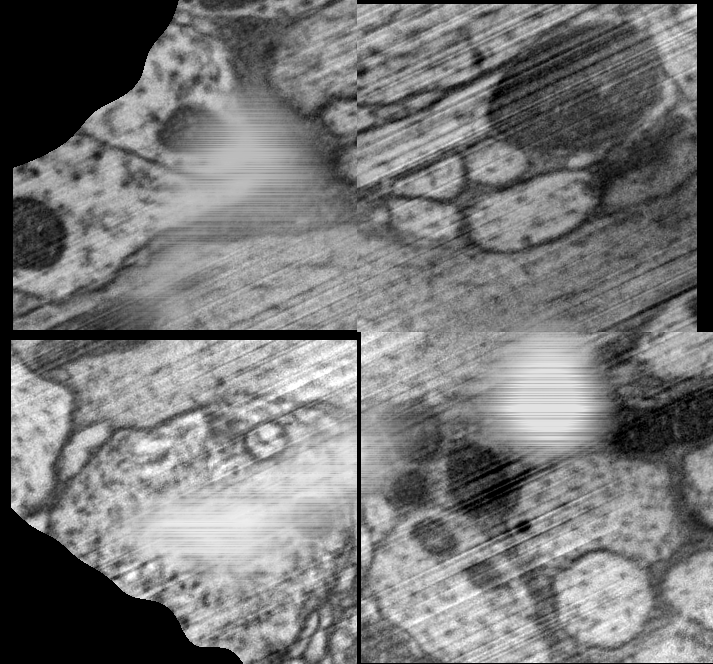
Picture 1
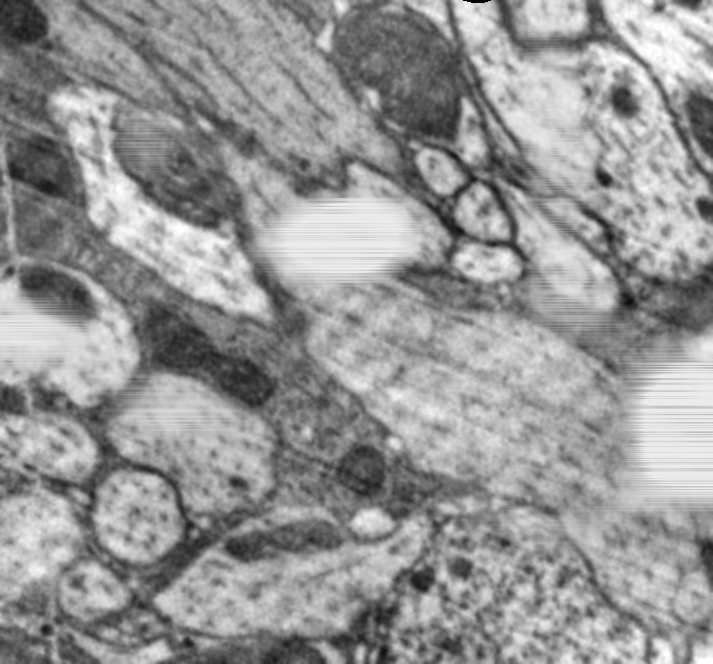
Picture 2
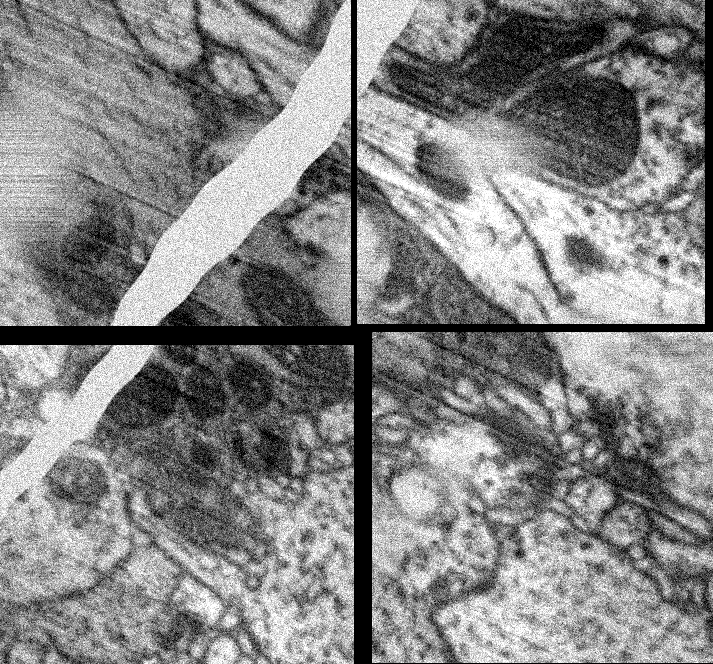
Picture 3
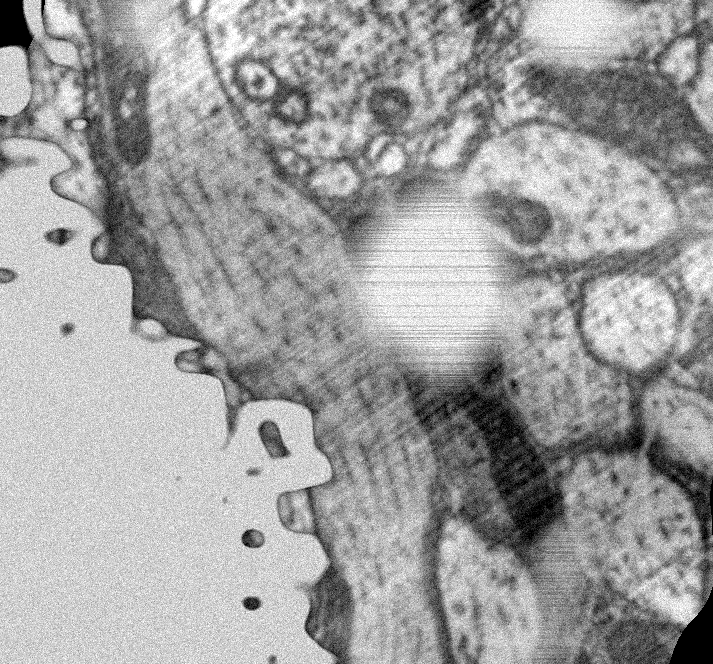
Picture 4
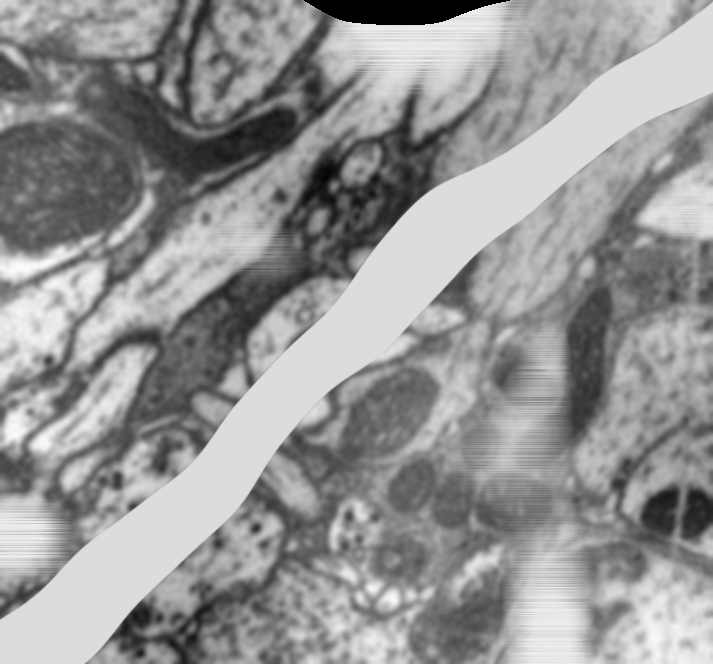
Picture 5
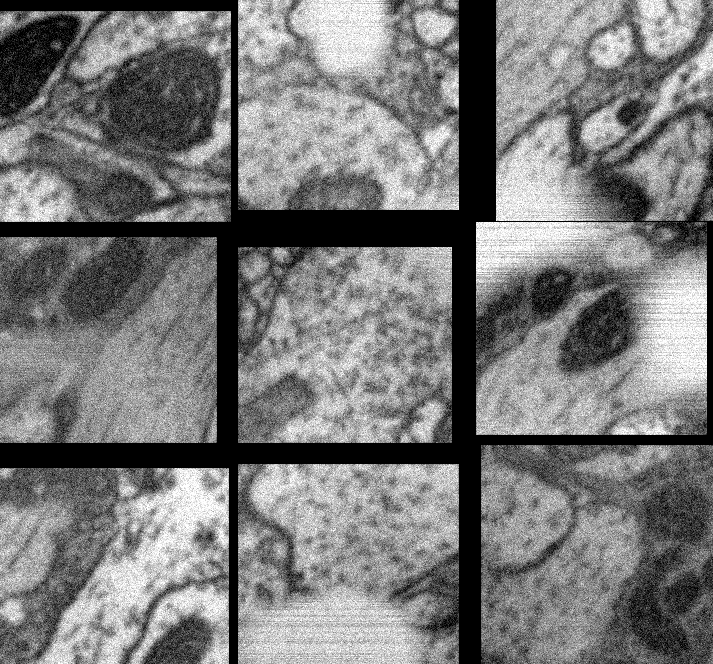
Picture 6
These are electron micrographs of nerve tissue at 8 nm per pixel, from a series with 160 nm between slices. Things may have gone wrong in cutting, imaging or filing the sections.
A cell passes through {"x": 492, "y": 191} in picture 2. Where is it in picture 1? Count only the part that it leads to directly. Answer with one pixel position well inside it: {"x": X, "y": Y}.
{"x": 439, "y": 178}

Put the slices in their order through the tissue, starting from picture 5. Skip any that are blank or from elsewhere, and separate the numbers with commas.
5, 3, 6, 4, 1, 2

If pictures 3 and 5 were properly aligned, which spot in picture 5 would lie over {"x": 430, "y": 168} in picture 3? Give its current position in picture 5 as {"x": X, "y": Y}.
{"x": 194, "y": 248}

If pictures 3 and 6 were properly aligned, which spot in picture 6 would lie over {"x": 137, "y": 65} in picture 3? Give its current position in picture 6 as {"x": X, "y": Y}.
{"x": 208, "y": 384}

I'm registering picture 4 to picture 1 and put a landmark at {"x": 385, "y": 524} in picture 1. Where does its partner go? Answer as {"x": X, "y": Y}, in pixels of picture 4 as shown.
{"x": 432, "y": 159}

